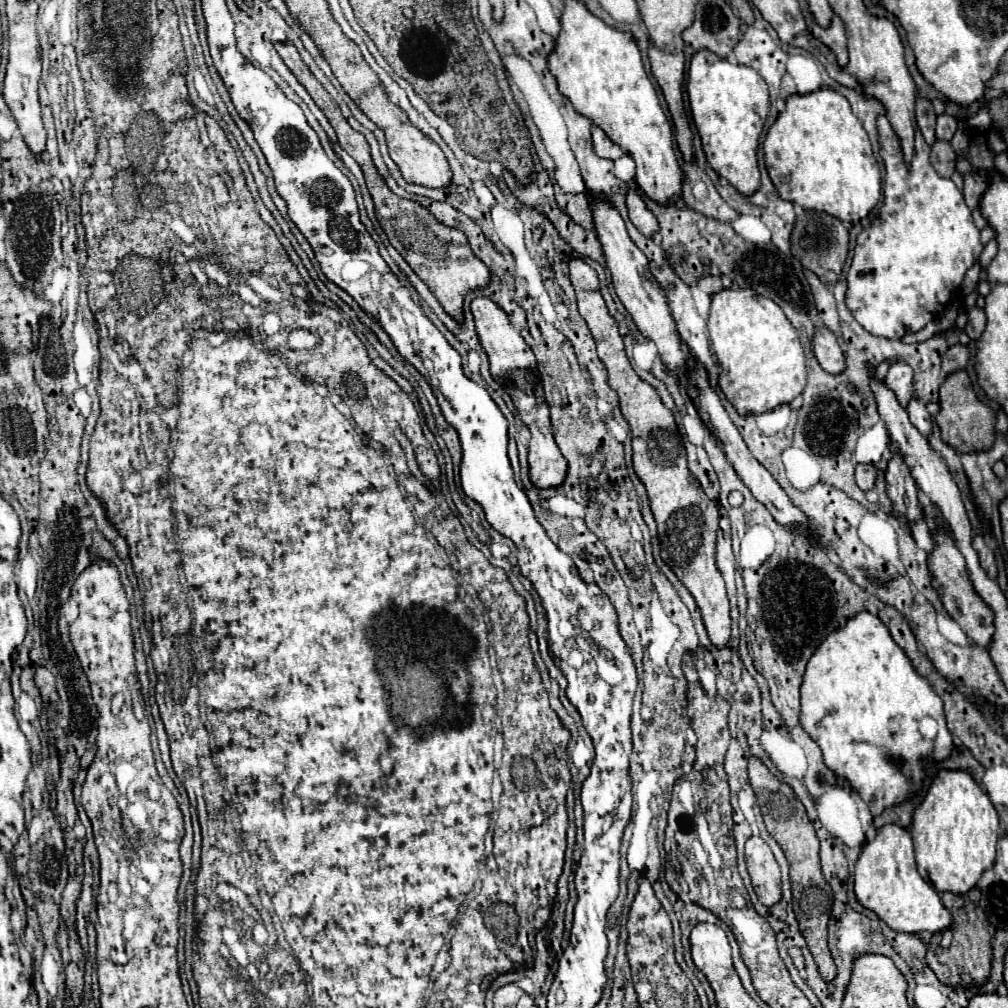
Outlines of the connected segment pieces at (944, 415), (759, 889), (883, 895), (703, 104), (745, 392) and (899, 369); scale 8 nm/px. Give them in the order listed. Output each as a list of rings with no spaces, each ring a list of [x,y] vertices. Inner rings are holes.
[[[958,370],[950,374],[942,386],[940,386],[940,412],[936,416],[936,422],[942,430],[942,440],[956,448],[958,452],[980,452],[988,450],[994,444],[994,424],[996,424],[996,414],[990,406],[978,400],[970,376],[966,370]]]
[[[752,836],[746,840],[746,864],[760,902],[776,904],[776,900],[782,898],[780,866],[770,846],[760,836]]]
[[[896,824],[882,826],[876,838],[864,844],[856,860],[854,892],[864,908],[878,914],[878,918],[884,920],[896,932],[920,934],[926,930],[930,934],[936,934],[946,930],[952,922],[952,914],[942,904],[936,888],[926,882],[916,870],[910,832]]]
[[[698,50],[690,62],[686,88],[708,164],[742,194],[754,194],[760,188],[756,150],[770,106],[766,82],[750,66],[730,64],[710,50]]]
[[[724,288],[712,294],[708,330],[712,350],[722,368],[718,384],[740,414],[762,414],[802,394],[806,386],[804,350],[798,332],[776,302],[752,294],[748,288]]]
[[[894,362],[886,374],[886,384],[894,390],[896,398],[900,400],[902,406],[908,406],[912,400],[912,368],[906,362]]]

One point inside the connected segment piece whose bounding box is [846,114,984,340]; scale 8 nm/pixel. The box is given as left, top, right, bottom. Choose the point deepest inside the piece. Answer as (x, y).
(907, 264)

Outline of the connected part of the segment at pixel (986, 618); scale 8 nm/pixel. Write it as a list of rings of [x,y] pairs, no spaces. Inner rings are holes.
[[[940,532],[938,536],[934,536],[934,540],[936,540],[936,548],[930,554],[930,558],[928,558],[930,572],[934,574],[934,582],[932,584],[940,590],[942,602],[944,602],[946,610],[962,626],[962,630],[966,632],[966,636],[976,646],[990,648],[992,634],[994,634],[994,614],[992,614],[992,608],[976,594],[976,590],[972,590],[972,580],[968,578],[964,556],[958,552],[958,548],[952,542],[950,534],[948,532]]]

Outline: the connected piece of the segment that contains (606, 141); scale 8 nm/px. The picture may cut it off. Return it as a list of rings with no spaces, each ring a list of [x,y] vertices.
[[[598,126],[592,128],[592,144],[594,144],[594,152],[596,152],[600,158],[618,160],[618,158],[624,154],[624,150],[622,150],[618,144],[614,144],[614,142],[604,134],[604,130],[600,130]]]

